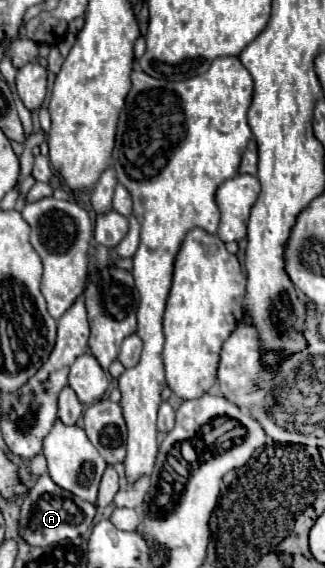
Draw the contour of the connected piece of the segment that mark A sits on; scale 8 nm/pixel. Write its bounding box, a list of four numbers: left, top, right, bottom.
[17,475,95,547]

